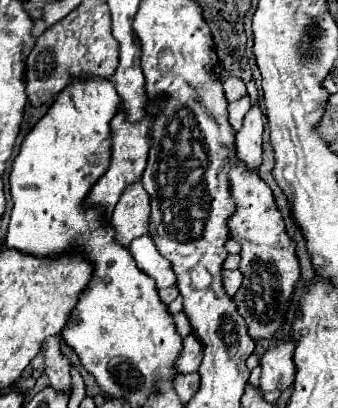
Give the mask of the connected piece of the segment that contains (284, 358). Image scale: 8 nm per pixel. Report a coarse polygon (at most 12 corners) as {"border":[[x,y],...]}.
{"border":[[292,340],[272,344],[260,360],[260,390],[294,382]]}

